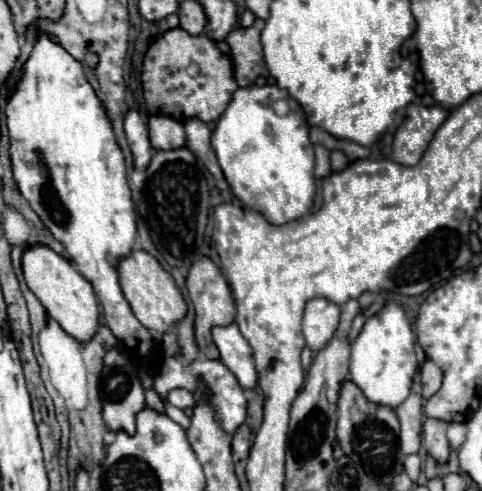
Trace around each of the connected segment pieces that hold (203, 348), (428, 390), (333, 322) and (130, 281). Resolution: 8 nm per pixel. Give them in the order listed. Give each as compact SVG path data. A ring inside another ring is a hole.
M202 256L198 258L188 276L186 276L186 288L188 288L188 296L190 296L190 302L194 306L194 338L196 338L196 344L200 348L200 352L206 356L206 358L218 358L218 350L212 342L212 336L210 336L210 328L212 326L224 326L224 324L230 324L234 322L234 314L236 314L236 304L234 304L234 298L232 298L232 292L230 292L230 286L226 282L226 278L222 276L220 268L208 258L208 256Z
M426 360L422 366L422 396L430 398L440 390L440 386L442 386L442 370L432 360Z
M312 298L306 304L304 320L302 320L302 334L310 350L318 352L326 346L326 342L334 336L338 326L340 306L326 300L326 298Z
M132 250L128 256L122 256L118 260L118 276L120 276L120 286L124 292L124 298L128 300L134 316L150 330L166 332L170 324L178 322L186 314L186 302L176 288L172 276L160 266L160 262L144 252L144 250Z

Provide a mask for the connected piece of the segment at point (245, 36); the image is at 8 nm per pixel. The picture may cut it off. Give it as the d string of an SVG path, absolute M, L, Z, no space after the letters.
M256 20L250 28L244 28L242 34L240 28L234 28L226 38L226 44L232 50L234 76L238 86L250 86L258 76L268 76L260 44L262 28L264 20Z

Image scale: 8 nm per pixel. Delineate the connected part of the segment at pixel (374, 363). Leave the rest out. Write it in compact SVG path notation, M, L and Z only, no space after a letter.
M388 300L378 314L370 316L364 322L362 332L352 344L350 380L356 386L360 386L360 390L366 394L370 402L388 404L392 408L400 406L410 394L410 384L416 372L414 344L416 336L404 310L394 300Z

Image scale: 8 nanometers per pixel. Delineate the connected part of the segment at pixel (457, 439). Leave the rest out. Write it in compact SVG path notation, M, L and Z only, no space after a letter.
M450 422L448 424L448 440L452 442L452 444L462 444L464 442L464 438L466 438L466 424L462 422L462 424L458 424L458 422Z

